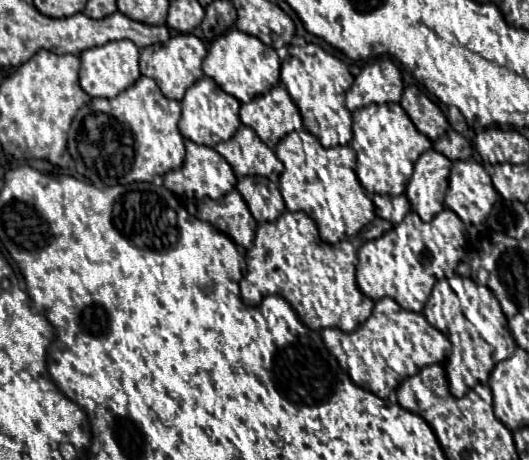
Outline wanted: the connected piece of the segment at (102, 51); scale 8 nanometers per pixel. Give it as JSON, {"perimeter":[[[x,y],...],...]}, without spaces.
{"perimeter":[[[109,41],[99,47],[91,47],[81,53],[81,71],[79,71],[79,85],[85,93],[91,97],[105,97],[113,99],[121,91],[125,91],[129,85],[133,85],[139,79],[139,49],[133,41]]]}

